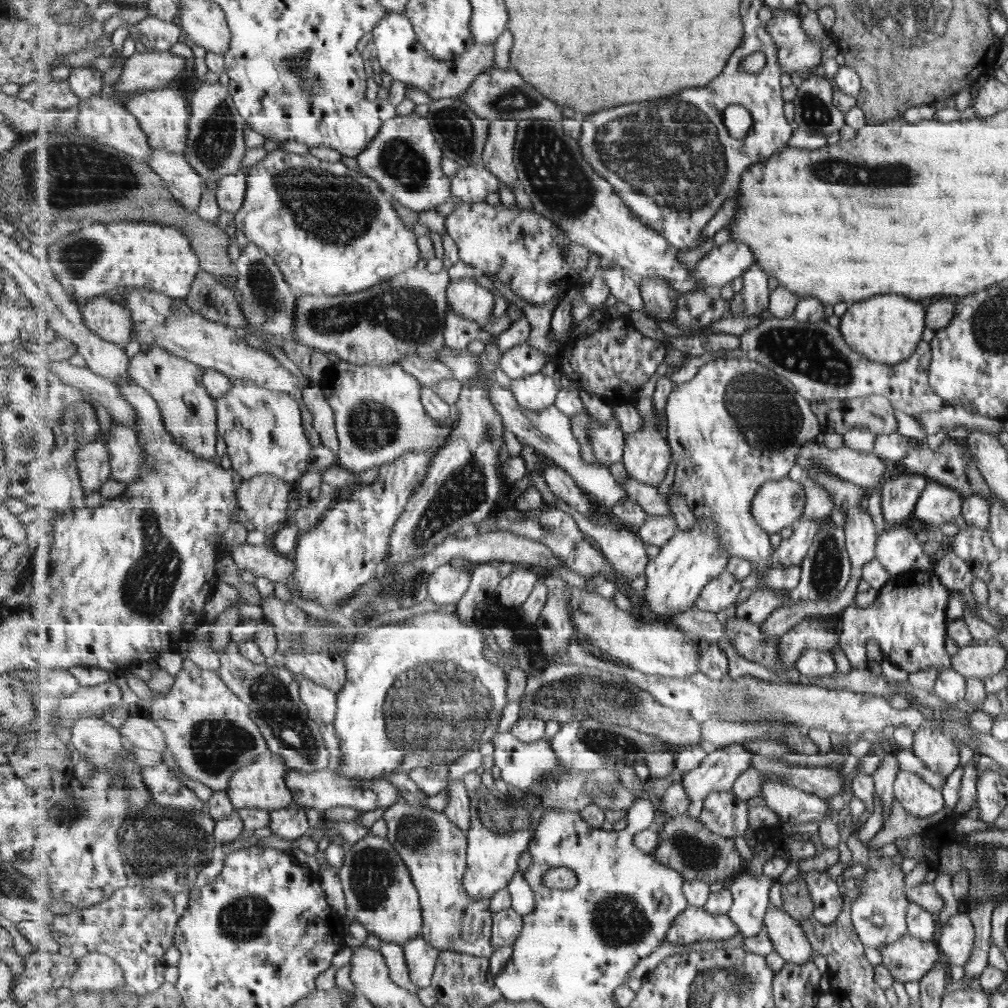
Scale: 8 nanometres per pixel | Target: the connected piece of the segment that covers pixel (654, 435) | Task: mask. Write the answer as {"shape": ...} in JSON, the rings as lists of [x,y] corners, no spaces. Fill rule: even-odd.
{"shape":[[[645,400],[645,402],[639,402],[637,408],[639,408],[646,425],[639,432],[625,434],[622,464],[631,478],[657,487],[665,480],[667,470],[671,466],[672,448],[668,443],[665,431],[658,428],[658,420],[656,419],[655,410],[653,410],[653,401]]]}

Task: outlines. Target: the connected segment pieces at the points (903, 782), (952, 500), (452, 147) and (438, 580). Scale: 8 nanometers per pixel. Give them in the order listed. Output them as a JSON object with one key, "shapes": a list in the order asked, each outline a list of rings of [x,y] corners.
{"shapes":[[[[898,770],[892,784],[892,793],[905,813],[925,818],[943,808],[941,792],[933,790],[917,774]]],[[[929,481],[919,494],[911,512],[921,523],[941,526],[943,523],[961,522],[959,518],[963,496],[945,485]]],[[[462,98],[433,100],[429,122],[445,157],[454,160],[460,167],[483,163],[484,148],[490,135],[490,120],[477,116]]],[[[457,564],[444,565],[437,569],[430,578],[428,594],[436,604],[457,604],[465,596],[472,581],[472,573]]]]}

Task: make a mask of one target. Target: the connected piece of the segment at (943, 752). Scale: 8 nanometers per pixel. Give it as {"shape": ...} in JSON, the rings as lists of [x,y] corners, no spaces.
{"shape":[[[919,725],[915,729],[910,750],[927,771],[944,778],[959,762],[957,746],[931,726]]]}

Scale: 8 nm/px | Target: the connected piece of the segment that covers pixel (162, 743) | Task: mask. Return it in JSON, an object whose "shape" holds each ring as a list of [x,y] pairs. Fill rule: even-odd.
{"shape":[[[143,710],[131,713],[117,729],[121,738],[125,739],[124,746],[130,745],[159,753],[169,751],[167,737]]]}

